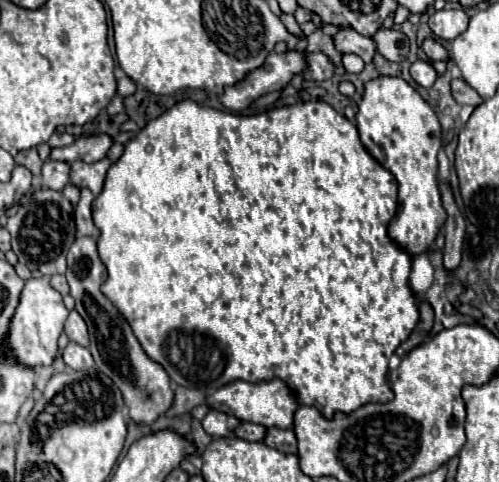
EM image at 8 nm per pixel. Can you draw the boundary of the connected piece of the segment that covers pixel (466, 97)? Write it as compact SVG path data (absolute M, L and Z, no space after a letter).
M453 79L451 81L451 93L453 93L453 99L459 103L459 105L473 105L477 107L483 99L479 97L477 91L473 91L463 79Z

